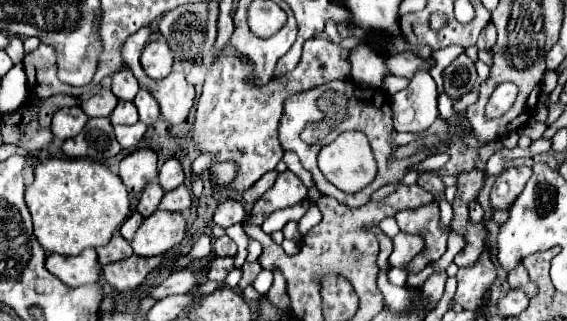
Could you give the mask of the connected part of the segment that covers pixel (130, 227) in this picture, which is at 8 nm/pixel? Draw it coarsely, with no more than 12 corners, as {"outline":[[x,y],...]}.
{"outline":[[134,212],[122,224],[120,234],[130,242],[140,228],[142,218]]}

